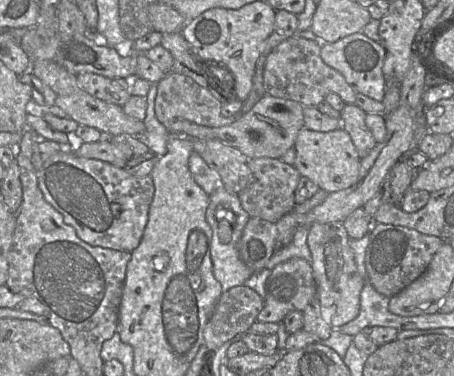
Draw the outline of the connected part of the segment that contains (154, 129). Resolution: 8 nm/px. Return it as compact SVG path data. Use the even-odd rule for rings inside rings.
M153 84L147 99L147 112L144 119L145 131L139 135L142 141L151 152L157 156L164 156L167 153L167 142L171 133L159 122L155 114L155 98L157 94L157 84Z

